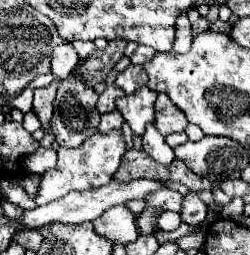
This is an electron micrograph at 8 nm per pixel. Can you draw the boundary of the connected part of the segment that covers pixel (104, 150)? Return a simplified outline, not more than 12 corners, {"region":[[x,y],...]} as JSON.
{"region":[[121,130],[59,148],[35,202],[111,182],[125,154]]}

